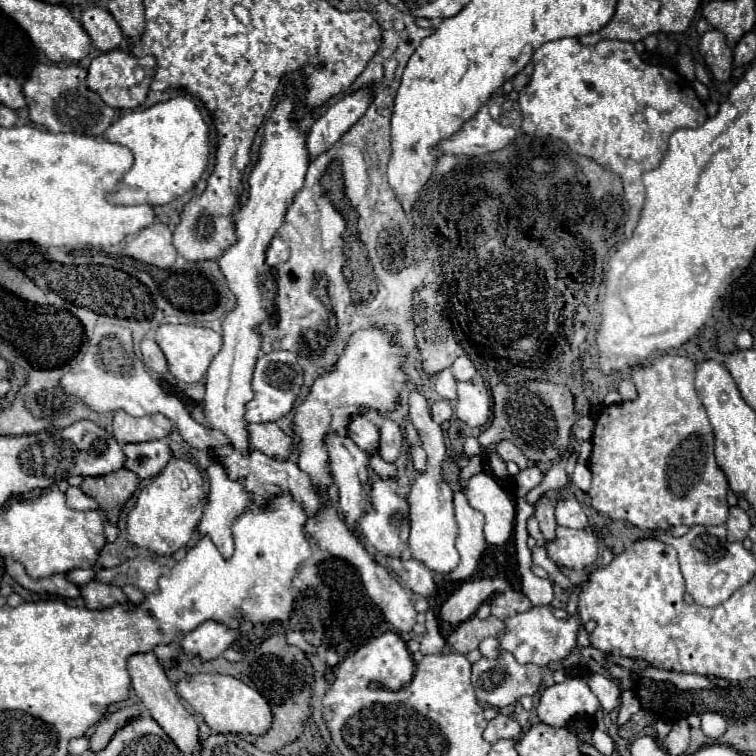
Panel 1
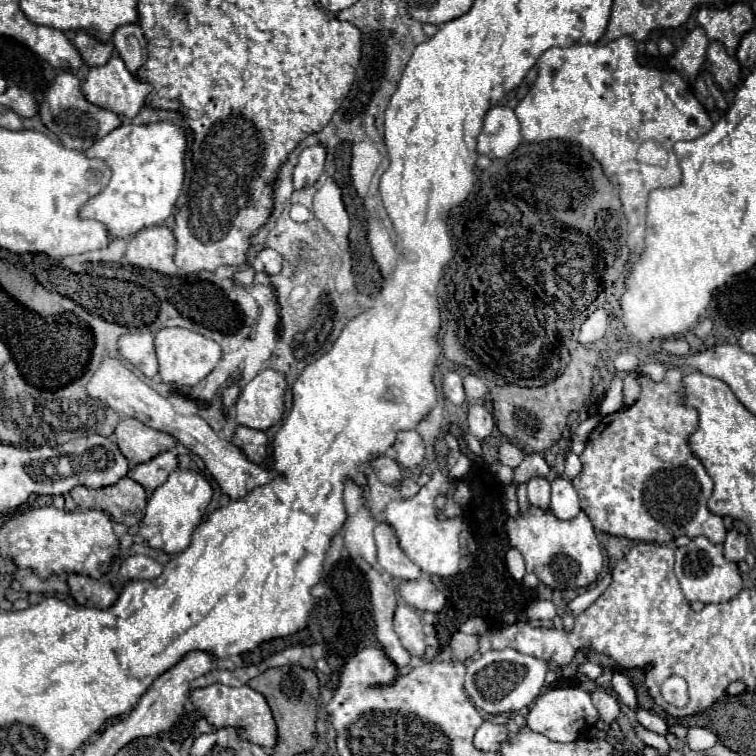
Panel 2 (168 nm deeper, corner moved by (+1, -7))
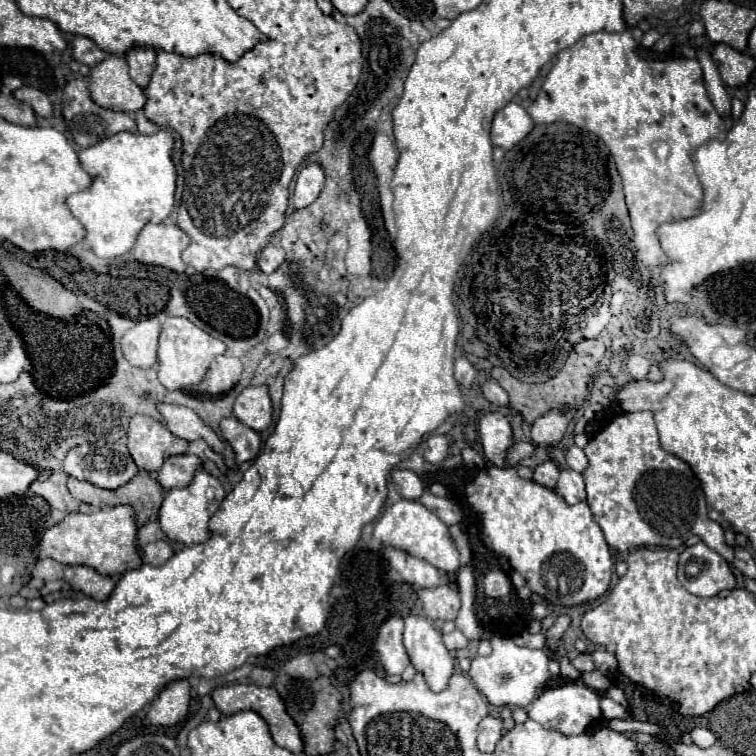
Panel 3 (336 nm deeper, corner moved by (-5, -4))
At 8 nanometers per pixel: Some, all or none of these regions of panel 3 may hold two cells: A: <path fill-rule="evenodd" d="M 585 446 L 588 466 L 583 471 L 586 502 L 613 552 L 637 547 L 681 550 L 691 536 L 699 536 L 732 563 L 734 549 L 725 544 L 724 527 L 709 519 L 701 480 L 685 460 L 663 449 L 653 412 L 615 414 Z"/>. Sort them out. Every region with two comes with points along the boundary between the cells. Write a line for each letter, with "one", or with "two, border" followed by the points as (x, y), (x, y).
A: one

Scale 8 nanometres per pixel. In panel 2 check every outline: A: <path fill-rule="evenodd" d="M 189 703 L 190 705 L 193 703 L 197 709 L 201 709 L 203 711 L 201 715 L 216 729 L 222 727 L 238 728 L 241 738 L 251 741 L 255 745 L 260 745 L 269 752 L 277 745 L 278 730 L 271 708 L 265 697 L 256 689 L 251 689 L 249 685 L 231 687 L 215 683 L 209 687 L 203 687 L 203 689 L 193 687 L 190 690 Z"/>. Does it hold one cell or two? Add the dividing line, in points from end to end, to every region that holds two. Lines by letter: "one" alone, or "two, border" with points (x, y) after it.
A: one

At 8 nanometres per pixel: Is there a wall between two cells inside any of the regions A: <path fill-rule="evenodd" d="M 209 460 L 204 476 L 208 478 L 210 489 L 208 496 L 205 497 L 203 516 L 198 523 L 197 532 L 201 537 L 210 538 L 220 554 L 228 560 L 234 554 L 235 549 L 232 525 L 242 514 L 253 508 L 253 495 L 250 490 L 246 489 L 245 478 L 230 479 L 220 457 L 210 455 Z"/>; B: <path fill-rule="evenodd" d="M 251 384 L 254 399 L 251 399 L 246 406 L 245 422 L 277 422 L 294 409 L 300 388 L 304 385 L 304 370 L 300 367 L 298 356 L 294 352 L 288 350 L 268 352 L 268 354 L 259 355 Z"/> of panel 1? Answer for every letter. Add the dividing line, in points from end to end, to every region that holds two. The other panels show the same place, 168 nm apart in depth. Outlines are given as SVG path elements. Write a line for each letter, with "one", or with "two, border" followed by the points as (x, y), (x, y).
A: one
B: one

